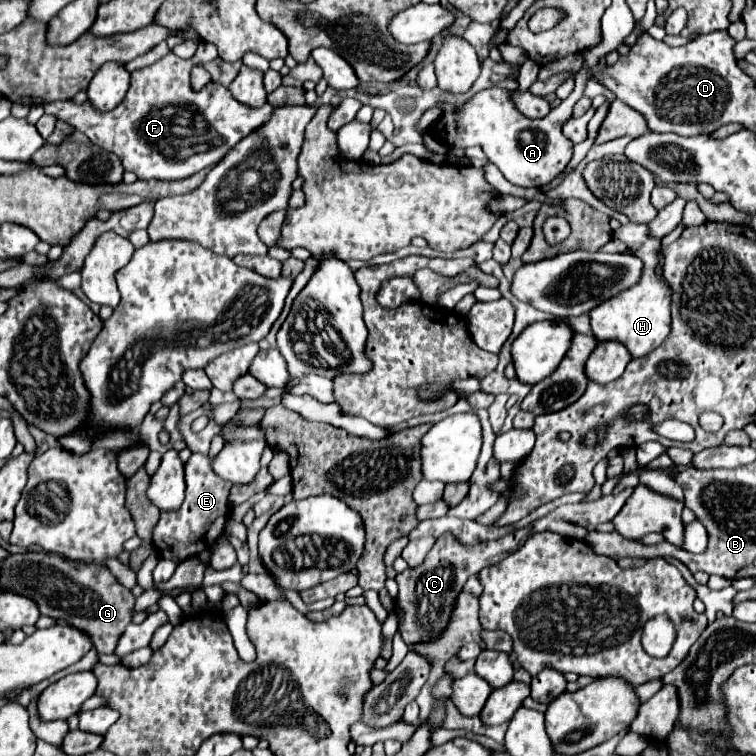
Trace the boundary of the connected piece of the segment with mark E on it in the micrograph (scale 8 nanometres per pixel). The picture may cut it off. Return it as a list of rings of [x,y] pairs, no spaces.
[[[194,453],[186,463],[186,499],[180,509],[170,513],[160,513],[160,521],[154,527],[154,549],[160,559],[170,559],[182,563],[188,557],[210,551],[230,519],[230,489],[232,483],[220,479],[212,467],[210,457]]]

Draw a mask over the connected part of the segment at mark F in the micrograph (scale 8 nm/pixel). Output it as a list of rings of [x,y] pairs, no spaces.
[[[200,41],[192,59],[180,59],[174,53],[170,53],[154,65],[134,71],[130,75],[130,89],[128,89],[124,101],[116,109],[106,111],[106,113],[96,111],[94,107],[90,107],[88,101],[82,105],[76,105],[72,101],[52,101],[52,103],[46,103],[44,109],[46,109],[46,113],[56,115],[60,121],[70,123],[74,129],[86,133],[90,137],[90,141],[96,143],[98,147],[102,147],[110,153],[116,153],[124,165],[124,169],[136,173],[138,179],[142,179],[142,181],[148,181],[148,179],[180,181],[202,169],[216,165],[240,139],[244,139],[256,127],[264,125],[272,113],[272,107],[268,103],[264,107],[250,109],[248,105],[234,101],[232,93],[220,83],[208,83],[200,91],[194,91],[190,85],[192,67],[202,62],[210,62],[216,57],[218,57],[216,46]]]

